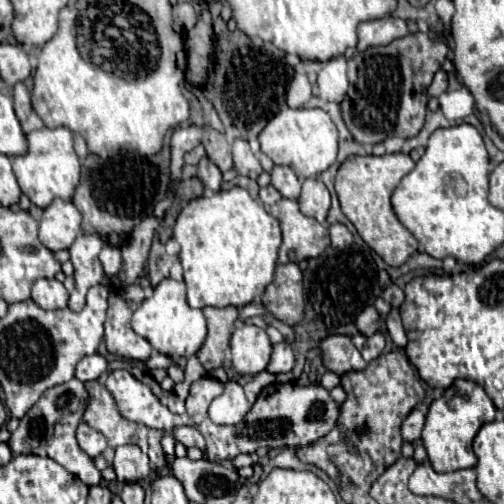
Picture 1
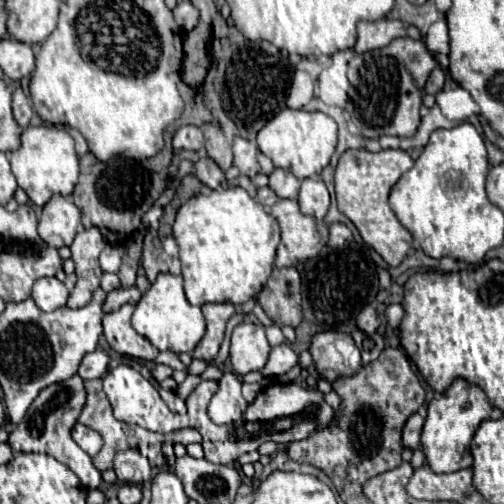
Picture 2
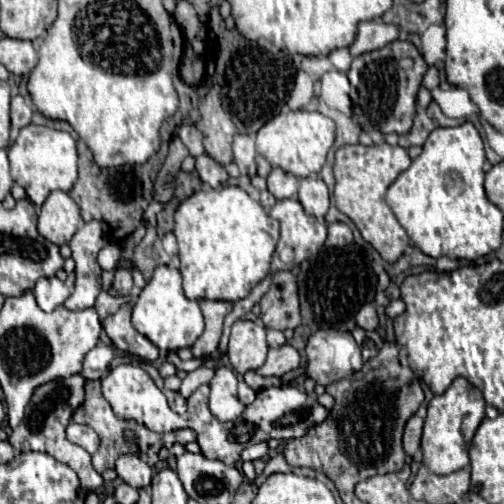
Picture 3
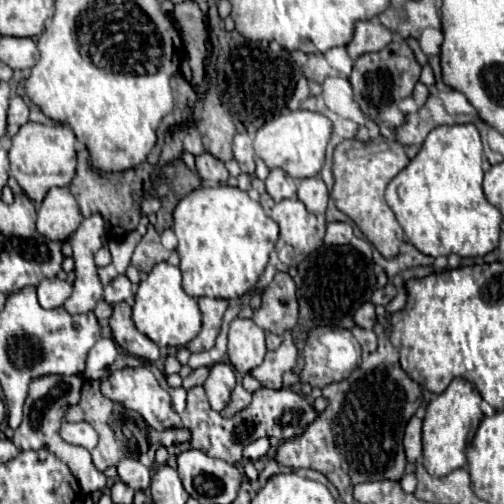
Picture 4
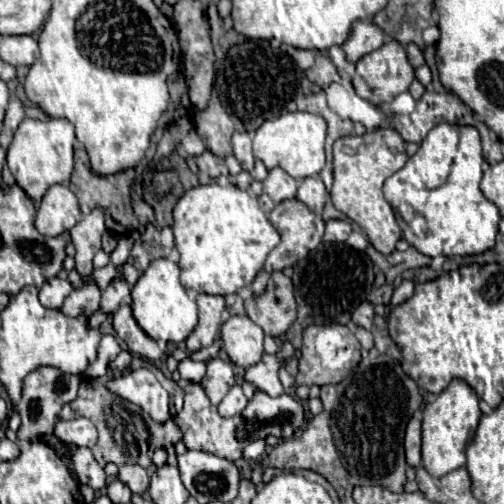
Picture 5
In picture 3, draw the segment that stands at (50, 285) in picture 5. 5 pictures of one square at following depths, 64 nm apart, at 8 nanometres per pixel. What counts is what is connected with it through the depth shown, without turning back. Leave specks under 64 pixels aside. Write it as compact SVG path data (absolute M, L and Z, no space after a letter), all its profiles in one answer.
M42 278L34 288L34 296L44 312L52 312L70 296L70 288L58 278Z

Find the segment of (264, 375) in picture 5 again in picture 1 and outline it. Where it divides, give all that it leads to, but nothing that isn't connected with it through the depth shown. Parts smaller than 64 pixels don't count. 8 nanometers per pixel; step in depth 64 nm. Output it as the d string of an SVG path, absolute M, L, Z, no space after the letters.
M280 342L274 346L272 350L272 358L266 366L266 370L270 374L280 374L280 372L290 372L294 368L294 352L292 352L292 346L288 342Z

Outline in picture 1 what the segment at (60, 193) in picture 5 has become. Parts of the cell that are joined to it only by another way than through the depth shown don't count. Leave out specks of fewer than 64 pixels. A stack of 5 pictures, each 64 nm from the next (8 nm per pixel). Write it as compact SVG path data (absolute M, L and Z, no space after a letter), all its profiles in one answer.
M56 198L48 208L44 208L40 220L40 242L52 252L70 248L80 234L82 214L78 208L62 198Z

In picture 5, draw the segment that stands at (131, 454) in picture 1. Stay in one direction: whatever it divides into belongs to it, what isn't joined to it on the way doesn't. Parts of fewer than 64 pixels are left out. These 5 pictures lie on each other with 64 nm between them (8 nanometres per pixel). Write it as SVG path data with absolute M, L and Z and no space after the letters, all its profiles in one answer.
M136 464L120 466L118 480L124 482L132 490L132 494L144 494L148 490L148 484L150 484L148 472L142 466L136 466Z

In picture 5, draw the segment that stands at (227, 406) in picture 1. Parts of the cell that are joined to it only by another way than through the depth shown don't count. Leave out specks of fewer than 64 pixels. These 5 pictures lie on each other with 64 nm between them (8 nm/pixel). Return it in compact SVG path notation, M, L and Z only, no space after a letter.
M210 358L206 364L208 364L208 372L202 380L202 388L210 398L210 402L218 406L220 400L226 396L226 392L234 386L234 372L232 366L222 358Z

